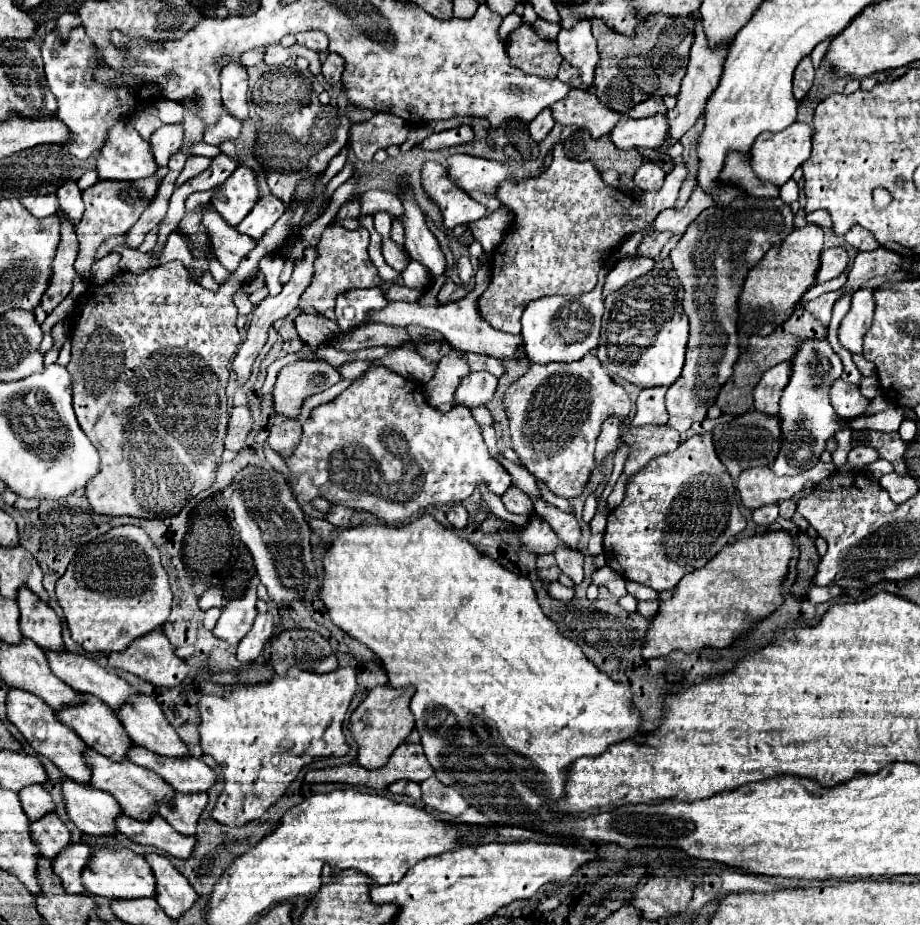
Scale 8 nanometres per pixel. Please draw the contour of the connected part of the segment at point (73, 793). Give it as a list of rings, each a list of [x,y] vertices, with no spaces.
[[[62,777],[60,791],[70,821],[88,835],[114,835],[114,819],[122,813],[118,801],[86,783],[74,783]]]

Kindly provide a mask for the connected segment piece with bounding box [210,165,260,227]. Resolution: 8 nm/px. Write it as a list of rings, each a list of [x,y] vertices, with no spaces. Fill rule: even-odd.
[[[238,167],[222,185],[216,187],[216,193],[210,199],[210,205],[222,215],[222,219],[236,227],[248,211],[258,201],[256,177],[248,167]]]

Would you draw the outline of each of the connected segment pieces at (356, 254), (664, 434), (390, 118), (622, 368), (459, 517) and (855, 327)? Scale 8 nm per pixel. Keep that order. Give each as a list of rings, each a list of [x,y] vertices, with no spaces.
[[[328,225],[318,243],[318,257],[314,261],[314,277],[306,291],[302,293],[302,309],[314,313],[326,313],[334,309],[336,295],[352,287],[378,287],[382,283],[374,263],[368,257],[370,235],[364,227],[358,231],[348,231],[342,225]]]
[[[646,425],[642,429],[626,429],[626,443],[636,445],[636,451],[628,457],[626,469],[624,469],[624,489],[630,479],[630,475],[636,475],[650,459],[672,453],[680,445],[678,431],[662,425]]]
[[[374,113],[370,121],[362,125],[352,125],[350,145],[360,161],[372,161],[378,149],[390,145],[402,145],[408,137],[408,125],[390,113]]]
[[[654,267],[606,299],[596,355],[604,369],[638,387],[670,387],[682,373],[686,341],[688,319],[682,311],[680,281],[672,269]]]
[[[454,505],[454,507],[450,507],[450,511],[446,513],[446,519],[448,519],[448,523],[450,523],[454,529],[464,529],[464,527],[466,527],[466,521],[468,521],[468,511],[466,511],[462,505]]]
[[[858,289],[852,295],[852,307],[848,315],[842,319],[840,329],[838,329],[838,341],[844,349],[850,353],[862,355],[862,343],[864,335],[872,325],[872,315],[874,315],[874,299],[872,299],[874,289]]]

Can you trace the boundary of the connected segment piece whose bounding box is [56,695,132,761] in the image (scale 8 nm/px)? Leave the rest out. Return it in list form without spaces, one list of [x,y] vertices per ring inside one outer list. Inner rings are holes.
[[[86,695],[86,703],[78,707],[66,707],[66,711],[56,711],[58,719],[76,731],[82,741],[100,751],[110,759],[126,759],[126,751],[132,745],[130,737],[122,729],[120,721],[114,719],[114,711],[102,703],[98,697]]]

